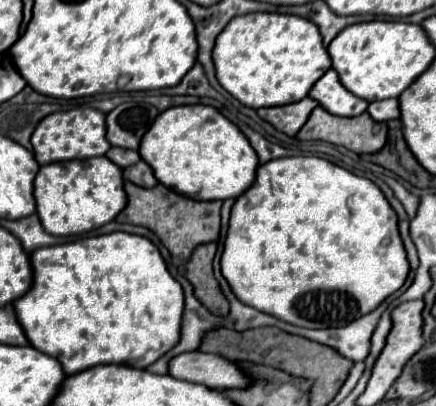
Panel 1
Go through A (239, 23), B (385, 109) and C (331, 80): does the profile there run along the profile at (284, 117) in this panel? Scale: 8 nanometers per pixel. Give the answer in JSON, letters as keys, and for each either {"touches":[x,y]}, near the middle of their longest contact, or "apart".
{"A":{"touches":[282,104]},"B":"apart","C":{"touches":[313,99]}}

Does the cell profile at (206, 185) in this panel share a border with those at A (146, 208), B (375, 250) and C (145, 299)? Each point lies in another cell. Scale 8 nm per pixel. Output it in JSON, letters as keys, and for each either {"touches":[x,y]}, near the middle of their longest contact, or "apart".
{"A":{"touches":[187,196]},"B":{"touches":[251,184]},"C":"apart"}

